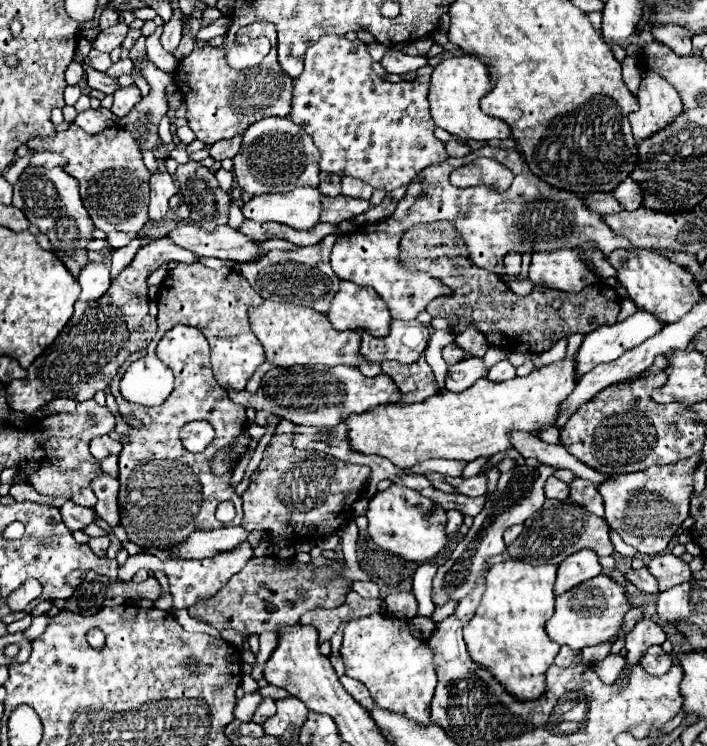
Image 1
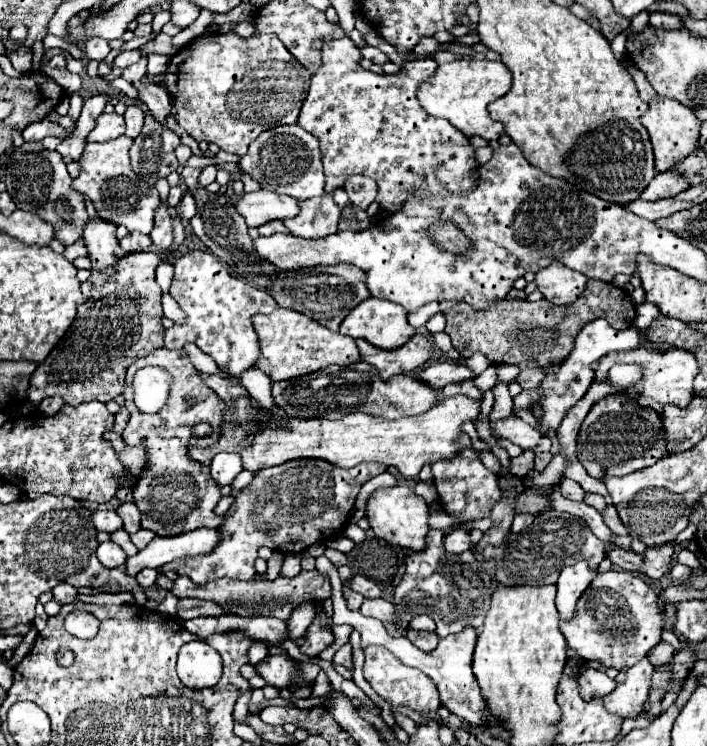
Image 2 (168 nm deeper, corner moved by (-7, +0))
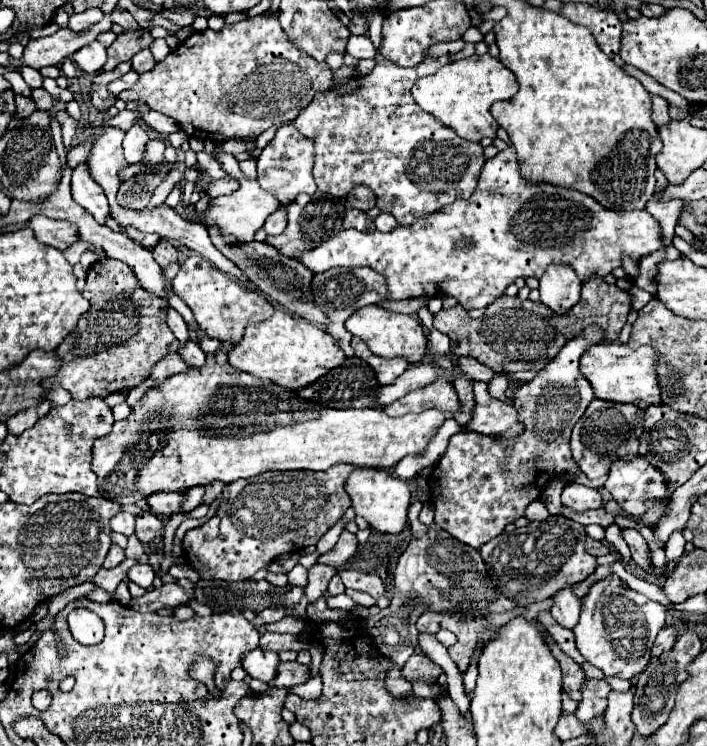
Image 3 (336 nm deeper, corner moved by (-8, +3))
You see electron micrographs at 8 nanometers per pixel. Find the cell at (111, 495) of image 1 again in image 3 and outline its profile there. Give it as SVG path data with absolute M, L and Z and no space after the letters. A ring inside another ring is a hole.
M150 512L136 514L136 536L142 542L152 542L158 534L162 534L162 520Z

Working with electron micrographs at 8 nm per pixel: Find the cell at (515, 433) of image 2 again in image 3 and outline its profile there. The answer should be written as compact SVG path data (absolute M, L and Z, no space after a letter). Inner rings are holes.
M474 382L474 398L474 416L466 424L466 430L494 438L516 438L524 432L524 424L518 420L516 408L492 398L486 382Z

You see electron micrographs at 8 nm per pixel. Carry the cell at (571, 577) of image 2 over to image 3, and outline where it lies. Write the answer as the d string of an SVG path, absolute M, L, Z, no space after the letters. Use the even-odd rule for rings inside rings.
M574 584L564 586L560 592L554 594L554 606L552 606L552 616L556 618L558 624L562 624L564 628L574 628L580 616L580 598L574 594L572 590Z

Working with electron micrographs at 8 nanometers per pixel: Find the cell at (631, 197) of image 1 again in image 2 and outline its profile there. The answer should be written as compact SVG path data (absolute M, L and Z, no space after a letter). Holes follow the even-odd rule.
M675 171L657 173L653 177L653 181L649 183L649 187L641 193L641 199L659 201L659 199L665 199L665 197L675 197L677 193L681 193L689 187L691 187L691 183L685 179L683 173L675 173Z

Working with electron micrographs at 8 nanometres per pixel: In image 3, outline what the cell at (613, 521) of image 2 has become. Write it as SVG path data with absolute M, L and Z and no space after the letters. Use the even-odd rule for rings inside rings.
M624 528L624 530L622 530L622 536L624 536L624 540L626 540L628 546L630 546L632 560L634 560L640 568L644 568L646 572L654 572L652 562L646 560L648 546L646 546L646 540L642 538L642 534L640 534L638 530L634 530L634 528Z

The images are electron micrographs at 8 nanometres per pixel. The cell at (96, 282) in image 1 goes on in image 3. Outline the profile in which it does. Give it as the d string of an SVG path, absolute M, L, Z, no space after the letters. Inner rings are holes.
M80 164L74 168L72 174L72 198L94 216L98 224L106 224L106 218L110 216L108 210L108 198L102 192L102 188L88 176L88 166Z

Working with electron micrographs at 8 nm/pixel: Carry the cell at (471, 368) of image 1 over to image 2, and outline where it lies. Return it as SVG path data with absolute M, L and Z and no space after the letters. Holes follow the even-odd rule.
M437 361L437 363L421 369L417 373L417 379L435 389L441 389L447 383L459 383L463 379L471 379L471 369L467 365L459 365L459 363L451 363L451 361Z

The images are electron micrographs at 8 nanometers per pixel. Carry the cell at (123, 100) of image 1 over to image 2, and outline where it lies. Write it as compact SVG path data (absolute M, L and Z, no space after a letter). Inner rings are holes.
M137 105L127 107L127 111L125 111L125 123L127 123L125 135L129 139L135 139L143 129L143 121L145 121L145 113L141 107L137 107Z

